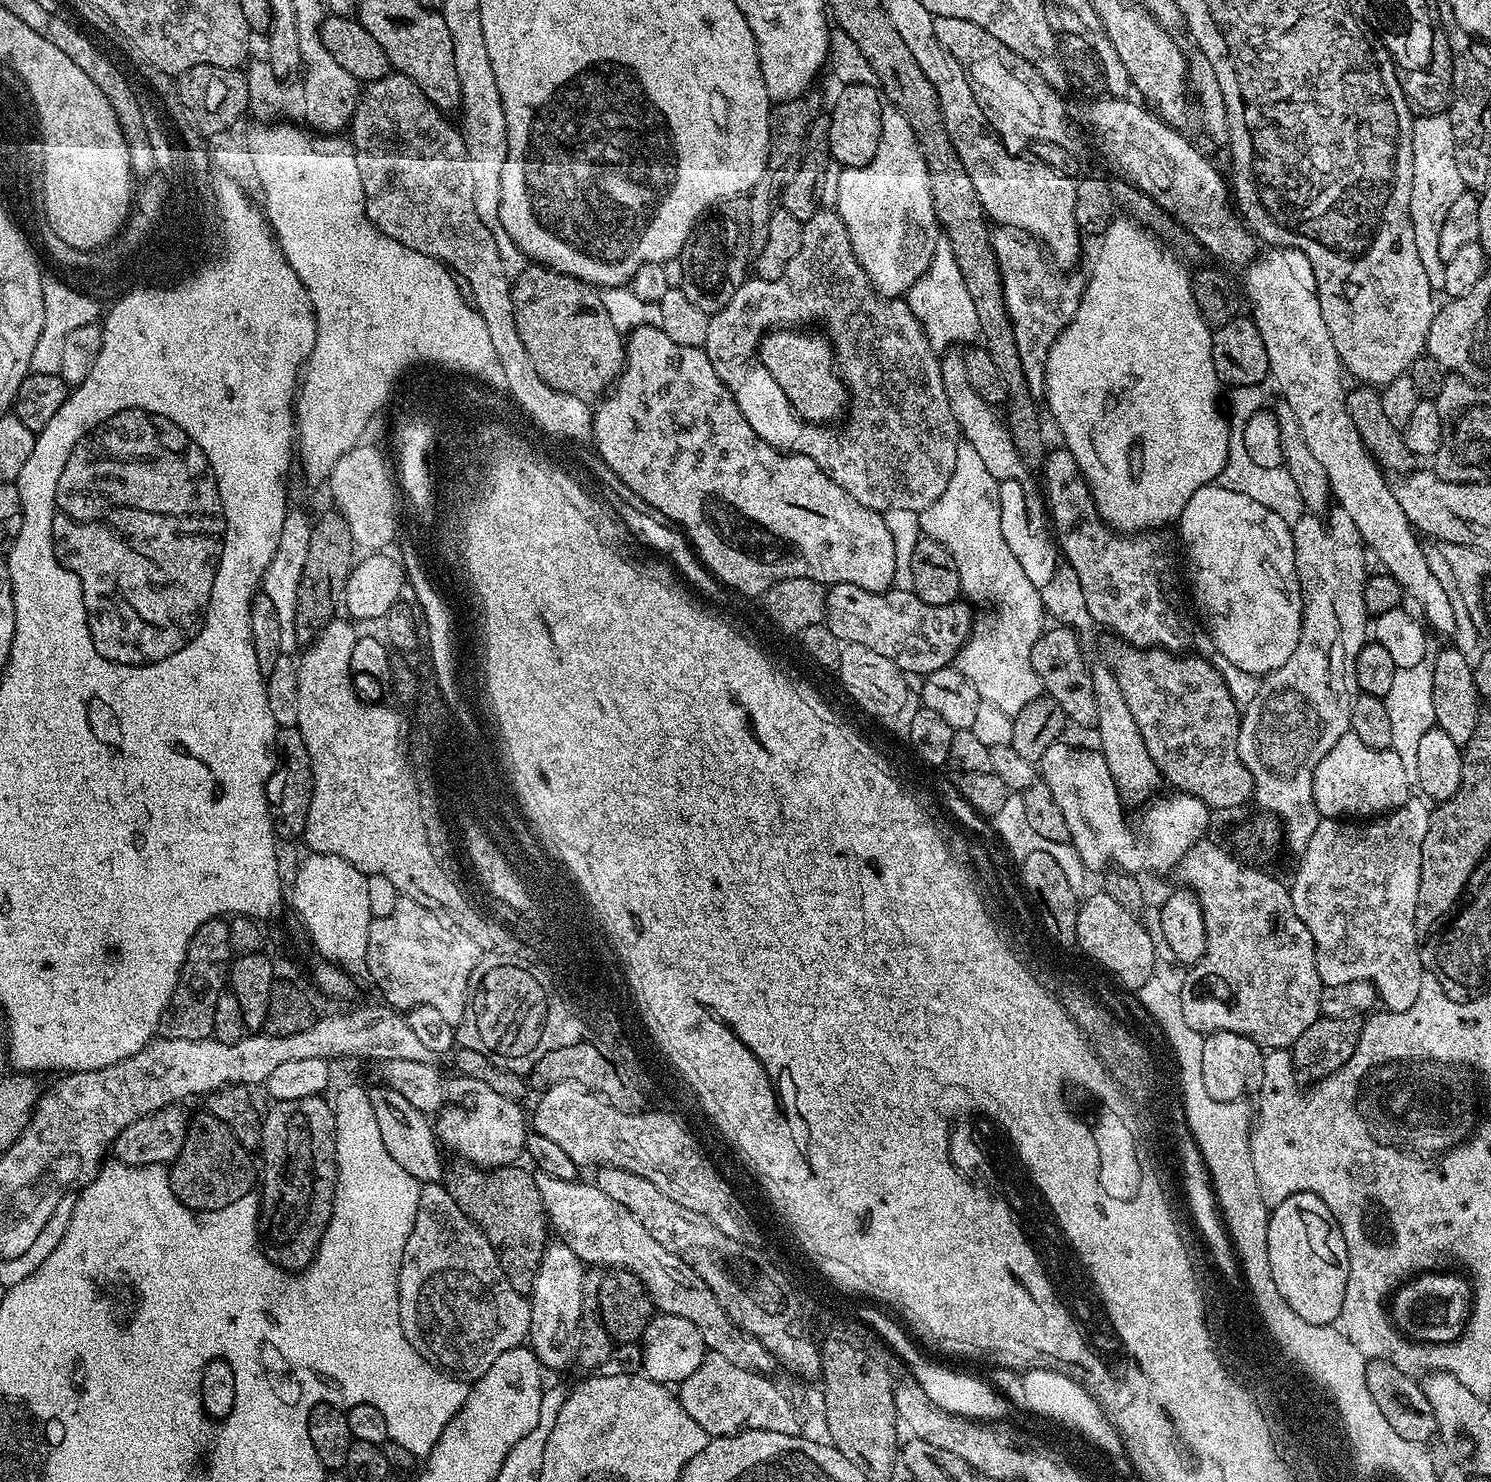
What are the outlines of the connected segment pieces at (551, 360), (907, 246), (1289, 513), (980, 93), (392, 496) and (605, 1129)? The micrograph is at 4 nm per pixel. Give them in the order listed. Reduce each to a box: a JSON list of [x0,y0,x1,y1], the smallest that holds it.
[[510,262,626,402],[834,107,938,297],[1218,384,1305,526],[934,17,1068,153],[328,442,398,552],[548,1080,740,1238]]

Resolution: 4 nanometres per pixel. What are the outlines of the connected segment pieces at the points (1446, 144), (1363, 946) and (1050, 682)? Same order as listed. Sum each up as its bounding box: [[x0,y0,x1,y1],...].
[[1410,114,1466,290],[1290,798,1432,1012],[1032,624,1098,730]]

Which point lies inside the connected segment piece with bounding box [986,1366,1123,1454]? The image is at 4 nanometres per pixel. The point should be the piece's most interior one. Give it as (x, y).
(1047, 1392)

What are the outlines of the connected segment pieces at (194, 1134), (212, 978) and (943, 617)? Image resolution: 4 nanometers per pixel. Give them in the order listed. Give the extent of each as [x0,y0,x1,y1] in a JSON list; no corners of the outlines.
[[170,1114,258,1212],[159,920,234,1040],[824,584,974,678]]

